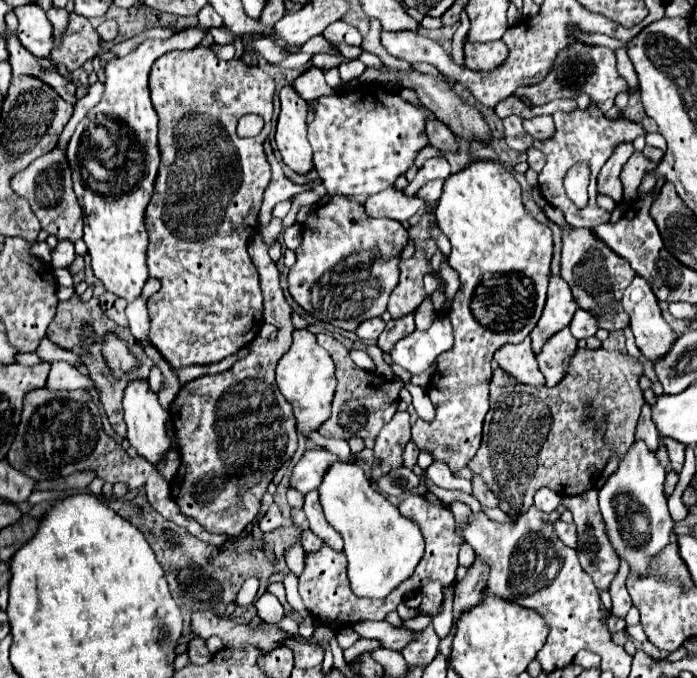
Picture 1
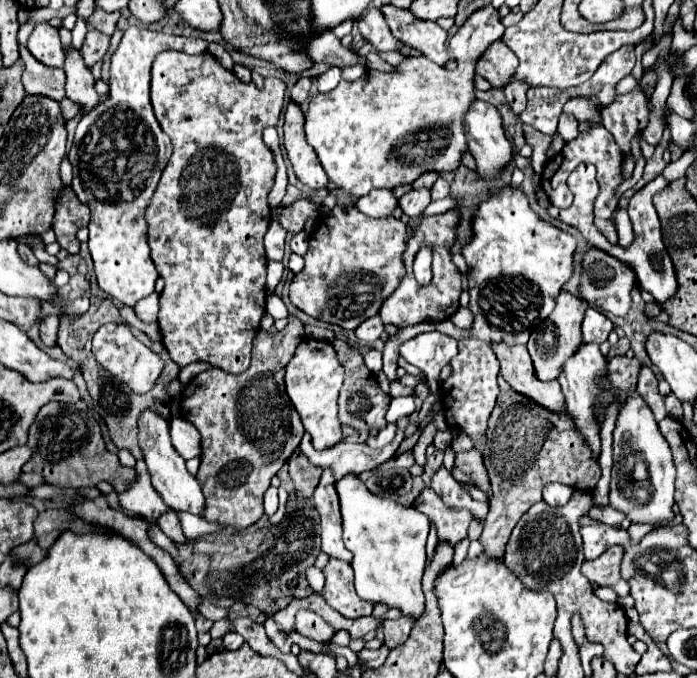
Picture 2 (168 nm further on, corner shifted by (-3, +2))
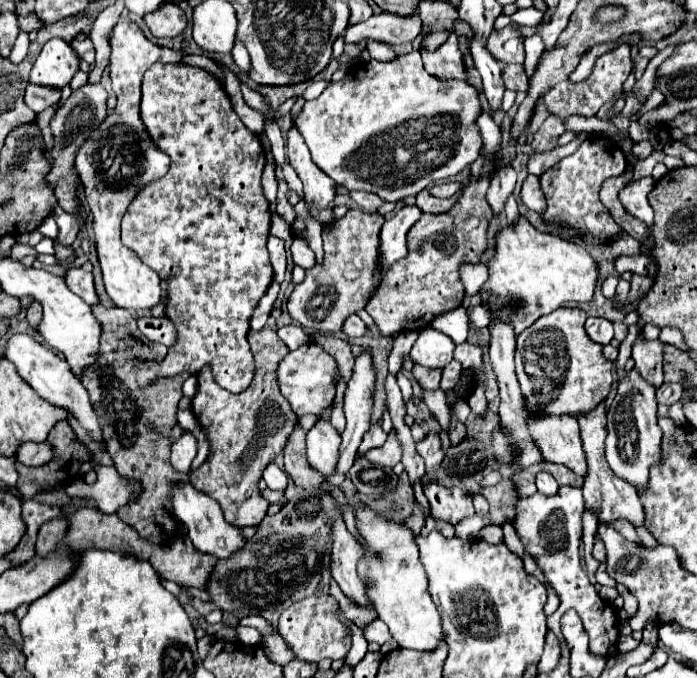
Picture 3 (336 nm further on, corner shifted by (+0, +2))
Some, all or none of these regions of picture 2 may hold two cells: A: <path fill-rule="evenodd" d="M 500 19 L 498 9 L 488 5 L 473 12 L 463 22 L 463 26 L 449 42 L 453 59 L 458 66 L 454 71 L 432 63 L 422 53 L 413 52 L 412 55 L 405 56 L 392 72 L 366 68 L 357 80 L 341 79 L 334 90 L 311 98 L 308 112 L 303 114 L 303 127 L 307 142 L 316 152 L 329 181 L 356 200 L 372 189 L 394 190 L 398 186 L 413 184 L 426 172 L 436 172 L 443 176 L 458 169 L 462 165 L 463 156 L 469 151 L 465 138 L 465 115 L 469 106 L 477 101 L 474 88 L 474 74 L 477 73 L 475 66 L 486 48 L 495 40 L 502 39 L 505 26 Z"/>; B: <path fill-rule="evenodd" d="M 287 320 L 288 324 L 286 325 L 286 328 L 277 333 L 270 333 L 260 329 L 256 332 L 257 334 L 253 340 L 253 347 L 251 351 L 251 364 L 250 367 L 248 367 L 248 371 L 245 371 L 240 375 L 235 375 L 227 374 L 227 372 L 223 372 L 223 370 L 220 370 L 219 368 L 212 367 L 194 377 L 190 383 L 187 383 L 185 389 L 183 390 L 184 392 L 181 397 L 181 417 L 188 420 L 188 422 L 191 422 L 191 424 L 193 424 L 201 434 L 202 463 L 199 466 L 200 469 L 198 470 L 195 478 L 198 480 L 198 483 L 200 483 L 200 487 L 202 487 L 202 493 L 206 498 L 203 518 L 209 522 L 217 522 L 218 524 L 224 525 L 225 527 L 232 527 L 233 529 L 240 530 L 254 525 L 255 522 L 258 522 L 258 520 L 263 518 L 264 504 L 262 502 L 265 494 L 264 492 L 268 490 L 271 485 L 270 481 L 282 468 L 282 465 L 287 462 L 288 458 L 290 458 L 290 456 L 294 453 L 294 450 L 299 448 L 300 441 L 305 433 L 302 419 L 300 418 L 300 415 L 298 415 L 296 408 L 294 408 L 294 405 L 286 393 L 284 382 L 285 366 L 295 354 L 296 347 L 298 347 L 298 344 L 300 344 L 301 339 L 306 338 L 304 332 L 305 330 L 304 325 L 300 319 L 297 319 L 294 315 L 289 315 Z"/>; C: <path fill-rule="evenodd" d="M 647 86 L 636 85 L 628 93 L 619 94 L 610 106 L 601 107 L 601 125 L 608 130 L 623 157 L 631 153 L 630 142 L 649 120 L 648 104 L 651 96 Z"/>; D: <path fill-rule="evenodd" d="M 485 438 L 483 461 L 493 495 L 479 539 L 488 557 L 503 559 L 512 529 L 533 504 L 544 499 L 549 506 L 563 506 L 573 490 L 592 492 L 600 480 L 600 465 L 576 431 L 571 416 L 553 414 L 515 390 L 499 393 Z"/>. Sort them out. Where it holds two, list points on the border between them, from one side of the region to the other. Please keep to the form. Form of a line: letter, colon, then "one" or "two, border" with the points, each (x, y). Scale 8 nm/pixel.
A: one
B: one
C: one
D: two, border (573, 489), (564, 483), (551, 481), (542, 489), (543, 498)

